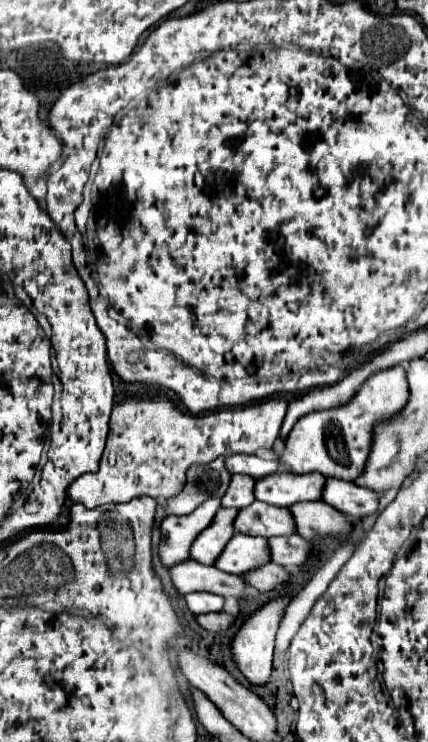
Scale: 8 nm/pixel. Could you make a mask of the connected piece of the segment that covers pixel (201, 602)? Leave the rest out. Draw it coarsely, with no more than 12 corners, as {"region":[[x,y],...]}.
{"region":[[210,592],[186,594],[186,604],[198,616],[220,612],[224,598]]}

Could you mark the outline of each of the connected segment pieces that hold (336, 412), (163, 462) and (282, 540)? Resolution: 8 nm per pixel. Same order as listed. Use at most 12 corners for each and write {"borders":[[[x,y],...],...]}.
{"borders":[[[404,366],[302,416],[280,462],[356,480],[374,426],[406,406]],[[168,396],[112,408],[86,508],[174,498],[192,464],[272,448],[288,402],[188,416]],[[298,534],[270,538],[272,562],[304,566],[312,544]]]}

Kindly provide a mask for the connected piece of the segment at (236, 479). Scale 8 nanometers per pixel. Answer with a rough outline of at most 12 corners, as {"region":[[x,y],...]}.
{"region":[[234,474],[222,506],[246,508],[254,498],[256,480]]}

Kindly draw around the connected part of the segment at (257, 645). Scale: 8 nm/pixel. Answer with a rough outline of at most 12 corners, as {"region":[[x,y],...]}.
{"region":[[290,598],[252,614],[232,640],[240,672],[266,684]]}

